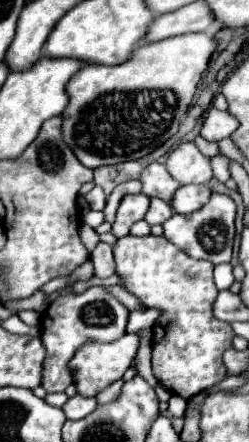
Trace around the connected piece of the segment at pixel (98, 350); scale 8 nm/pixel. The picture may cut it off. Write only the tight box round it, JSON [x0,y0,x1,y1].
[68,333,138,397]

